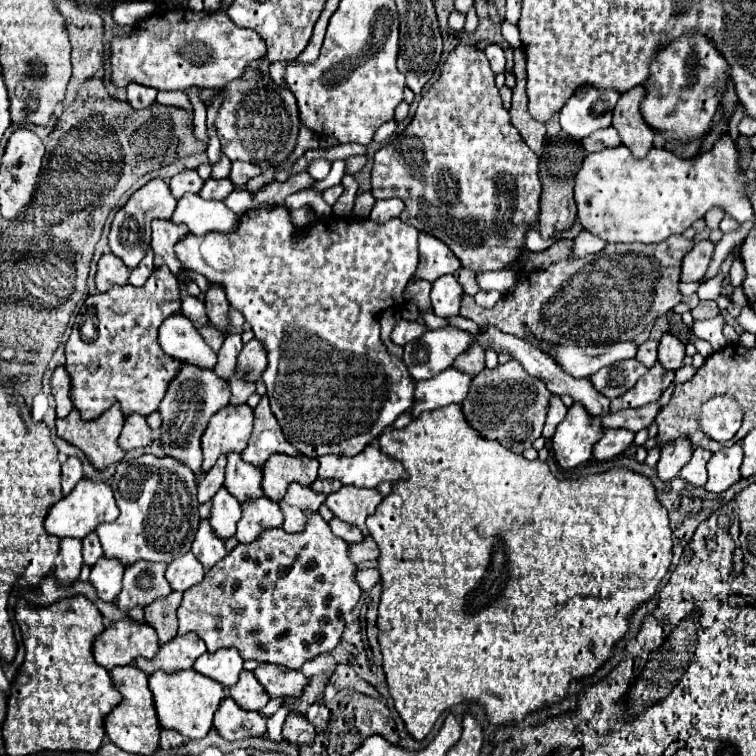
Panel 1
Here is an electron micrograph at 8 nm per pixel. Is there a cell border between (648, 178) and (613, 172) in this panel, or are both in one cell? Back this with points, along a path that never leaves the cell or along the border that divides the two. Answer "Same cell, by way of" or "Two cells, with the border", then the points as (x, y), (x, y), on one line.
Same cell, by way of (619, 179)

